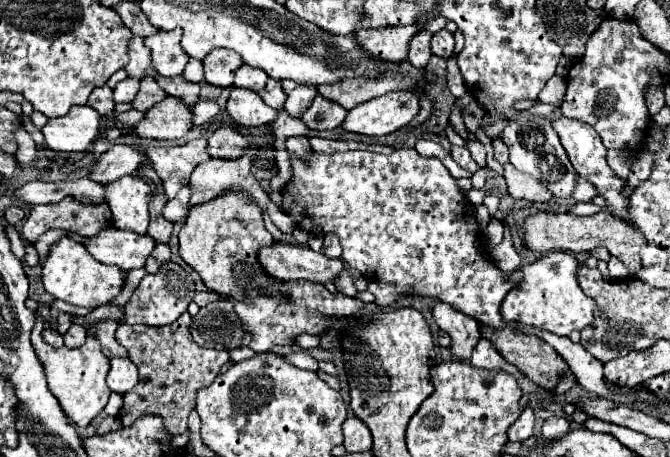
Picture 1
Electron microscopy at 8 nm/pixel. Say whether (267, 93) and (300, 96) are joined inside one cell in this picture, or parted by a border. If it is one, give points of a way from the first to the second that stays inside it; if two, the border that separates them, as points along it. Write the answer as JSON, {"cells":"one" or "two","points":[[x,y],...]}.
{"cells":"two","points":[[281,81],[281,86],[284,88],[286,96],[284,106]]}

